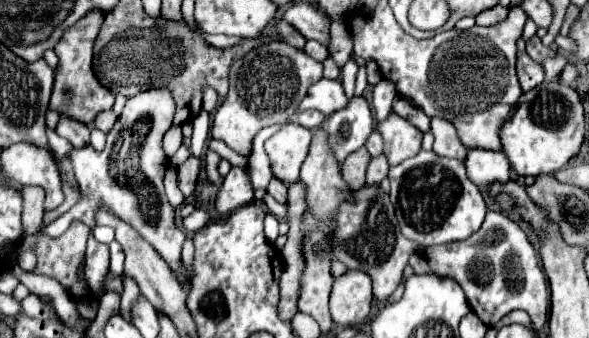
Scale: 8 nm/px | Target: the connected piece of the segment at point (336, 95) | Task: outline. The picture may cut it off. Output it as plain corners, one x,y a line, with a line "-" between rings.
322,78
308,88
306,98
300,102
300,106
298,106
296,114
290,118
290,122
294,122
296,116
304,110
320,110
324,116
330,116
330,114
346,108
346,104
348,104
348,98
342,90
342,84
338,80

